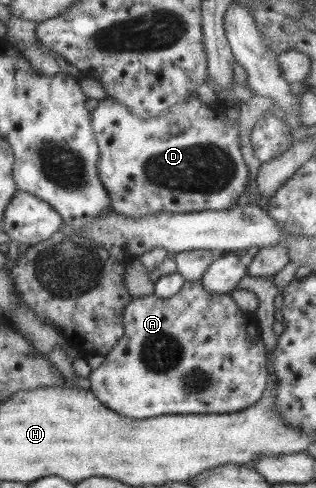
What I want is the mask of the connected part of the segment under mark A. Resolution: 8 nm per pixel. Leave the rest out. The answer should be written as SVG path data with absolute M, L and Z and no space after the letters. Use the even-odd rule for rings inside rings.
M199 280L185 281L182 287L169 298L159 298L153 293L145 296L136 296L128 300L122 308L123 334L122 337L112 346L112 349L104 356L103 362L90 370L88 379L89 390L95 398L110 411L115 411L124 417L134 419L151 418L159 415L170 415L170 413L232 413L243 410L245 407L254 405L266 389L270 379L268 368L268 353L264 342L256 339L258 333L250 333L248 327L248 317L246 312L240 311L231 296L226 293L208 293L201 287Z

